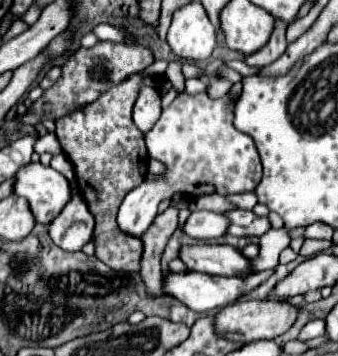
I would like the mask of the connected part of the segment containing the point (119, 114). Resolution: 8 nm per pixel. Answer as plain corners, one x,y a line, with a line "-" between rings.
132,75
120,85
112,87
108,93
104,93
104,97
100,97
98,101
86,105
84,109
78,109
76,113
70,113
68,117
56,123
56,135
62,143
66,157
74,165
80,193
84,195
96,219
94,227
96,257
100,257
100,261
104,261
112,269
122,269
122,271
140,269
140,239
120,233
116,225
116,213
124,195
134,187
138,187
146,179
148,171
148,157
146,157
148,151
144,145
144,133
132,121
132,105
136,101
140,85
144,83
160,87
162,77

